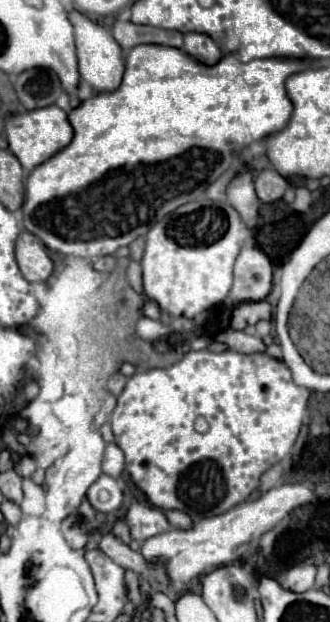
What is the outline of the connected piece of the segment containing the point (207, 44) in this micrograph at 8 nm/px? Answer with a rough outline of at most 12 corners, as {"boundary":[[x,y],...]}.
{"boundary":[[184,35],[184,51],[204,65],[216,65],[220,47],[208,35]]}

